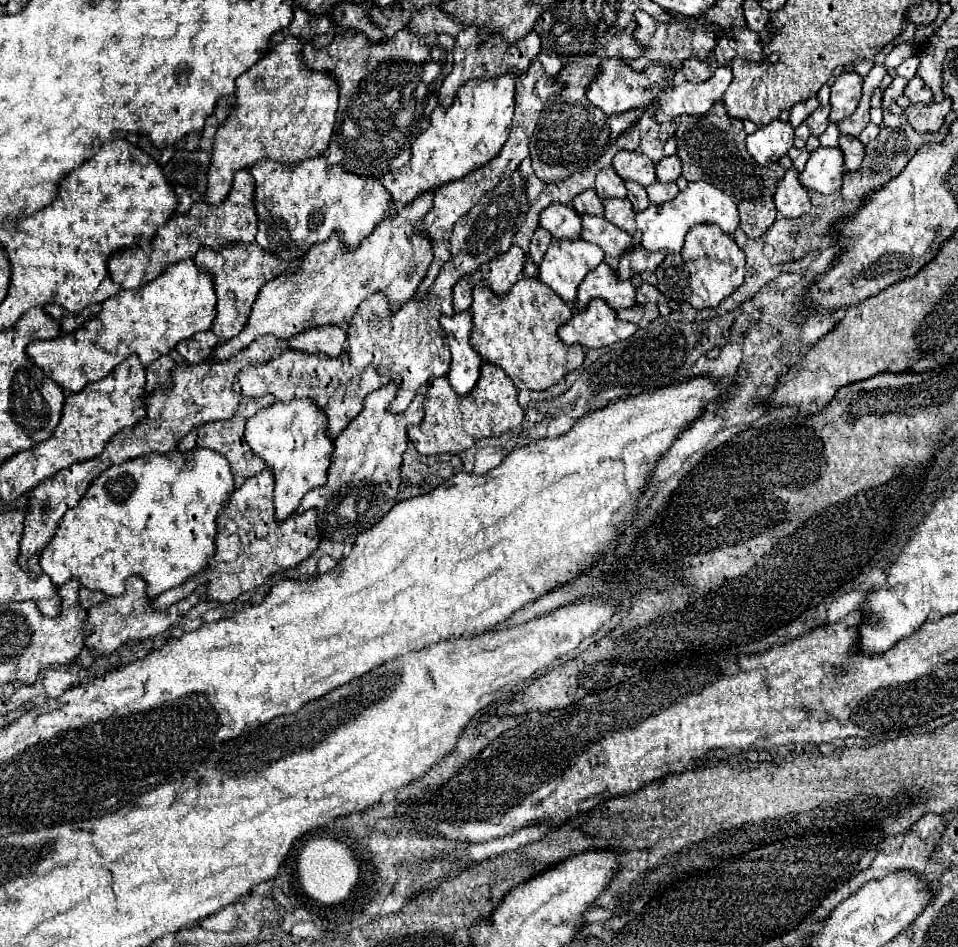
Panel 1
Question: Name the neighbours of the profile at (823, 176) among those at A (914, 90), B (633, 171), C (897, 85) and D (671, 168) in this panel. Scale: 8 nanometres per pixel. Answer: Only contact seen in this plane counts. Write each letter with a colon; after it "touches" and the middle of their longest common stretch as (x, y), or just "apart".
A: apart
B: apart
C: apart
D: apart

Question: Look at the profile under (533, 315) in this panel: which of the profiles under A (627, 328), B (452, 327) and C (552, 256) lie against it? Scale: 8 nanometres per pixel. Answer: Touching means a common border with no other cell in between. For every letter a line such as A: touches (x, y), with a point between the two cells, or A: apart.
A: touches (563, 341)
B: touches (470, 339)
C: touches (551, 289)

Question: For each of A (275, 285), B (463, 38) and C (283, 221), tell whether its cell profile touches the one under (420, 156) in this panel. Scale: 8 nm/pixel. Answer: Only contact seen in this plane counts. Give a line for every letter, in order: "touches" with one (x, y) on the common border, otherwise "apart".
A: touches (416, 198)
B: touches (476, 78)
C: touches (387, 189)

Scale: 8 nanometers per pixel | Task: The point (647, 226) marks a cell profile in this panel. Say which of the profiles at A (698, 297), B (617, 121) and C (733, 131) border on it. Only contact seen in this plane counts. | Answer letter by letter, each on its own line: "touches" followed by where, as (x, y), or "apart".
A: touches (695, 226)
B: apart
C: touches (724, 192)

